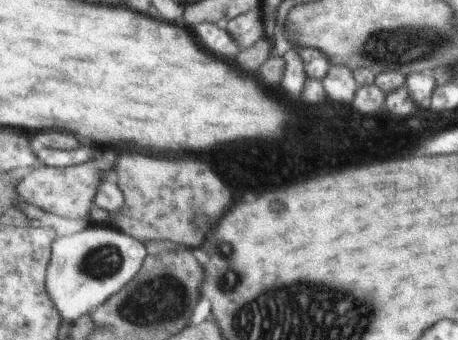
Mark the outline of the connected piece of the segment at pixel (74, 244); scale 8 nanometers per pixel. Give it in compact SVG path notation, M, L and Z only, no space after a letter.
M92 224L90 227L84 227L81 232L58 237L51 250L51 262L47 268L47 291L59 311L59 316L72 324L86 313L94 314L94 310L110 298L110 295L118 292L142 268L148 256L144 248L136 238L110 228L110 224L105 228Z

